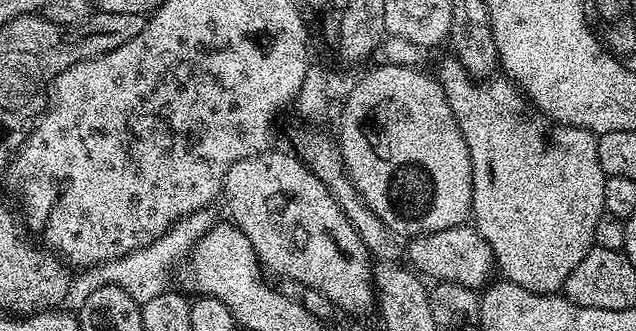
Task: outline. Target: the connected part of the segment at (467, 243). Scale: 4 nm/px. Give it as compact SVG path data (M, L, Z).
M472 225L449 227L433 231L432 234L413 236L406 247L409 264L423 276L430 276L437 282L450 282L464 287L478 289L490 280L496 264L491 246Z

